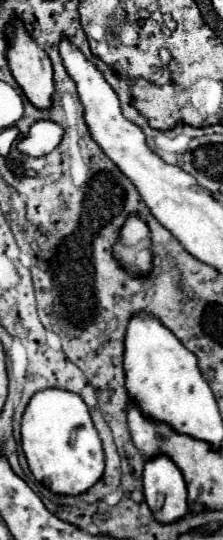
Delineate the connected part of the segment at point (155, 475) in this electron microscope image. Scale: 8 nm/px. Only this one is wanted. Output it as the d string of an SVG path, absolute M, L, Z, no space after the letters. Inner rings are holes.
M158 456L146 462L142 492L160 524L174 524L188 514L184 478L168 456Z

